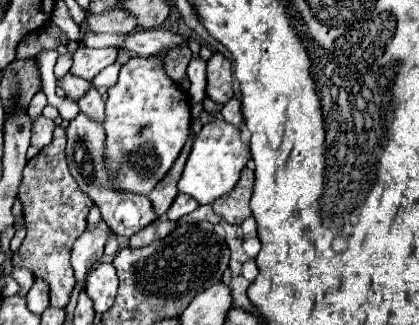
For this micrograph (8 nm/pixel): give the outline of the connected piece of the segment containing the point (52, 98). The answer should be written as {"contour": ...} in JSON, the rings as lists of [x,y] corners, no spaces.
{"contour":[[[56,86],[42,88],[42,90],[44,90],[46,98],[48,98],[48,104],[58,108],[58,112],[60,112],[60,118],[62,118],[64,122],[72,122],[72,120],[78,116],[78,112],[80,112],[78,104],[74,104],[72,100],[66,100],[66,98],[58,98],[58,94],[56,94]]]}

